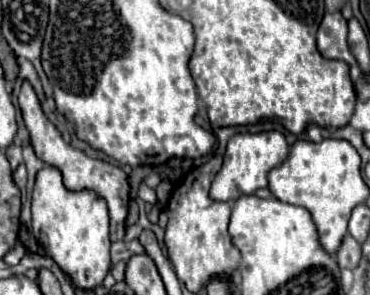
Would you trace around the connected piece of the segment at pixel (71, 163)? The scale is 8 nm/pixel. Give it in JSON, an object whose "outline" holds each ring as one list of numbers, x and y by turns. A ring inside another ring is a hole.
{"outline":[[28,80,22,82,18,104,20,104,22,116,24,116,26,128,30,132,30,140,32,140,32,146,34,146,36,156,42,162,46,162,46,164,56,166,62,172,64,184,66,184,68,190,82,190,82,188,96,190,106,200,106,204,108,204,108,212,110,212,110,238,114,242,116,240,122,240,124,238,124,220,126,220,126,214,128,214,128,200,130,200,130,186,128,186,126,172,120,166,114,166,110,162,90,158,82,150,78,150,72,144,64,142,60,130,42,112,40,100,38,100,38,96,36,96,36,92,34,92,34,88,32,88,32,84]]}

